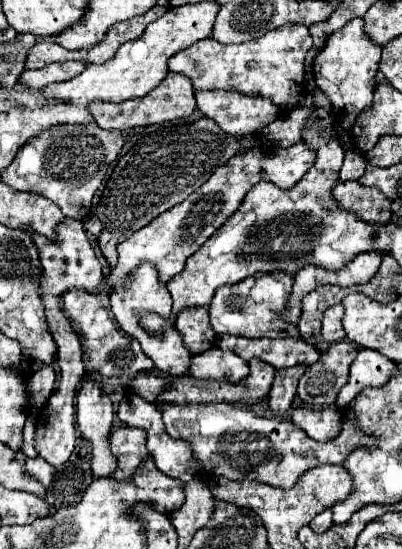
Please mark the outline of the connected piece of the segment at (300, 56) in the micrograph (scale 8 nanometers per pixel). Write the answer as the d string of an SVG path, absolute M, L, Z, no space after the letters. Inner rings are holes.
M286 24L246 44L220 44L214 38L198 40L168 60L170 72L186 74L194 90L240 90L242 94L274 100L282 110L294 110L304 94L304 54L312 36L304 24Z

